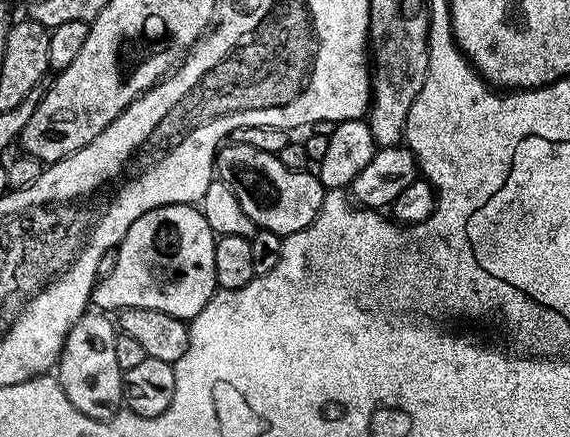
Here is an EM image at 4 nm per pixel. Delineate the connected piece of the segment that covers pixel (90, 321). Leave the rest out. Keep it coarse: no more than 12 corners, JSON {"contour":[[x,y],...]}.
{"contour":[[101,311],[71,327],[55,366],[91,419],[122,412],[119,329]]}

